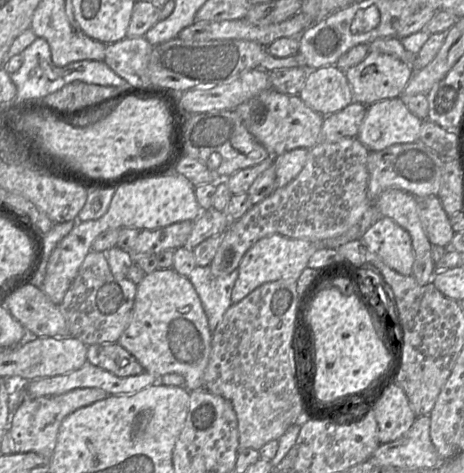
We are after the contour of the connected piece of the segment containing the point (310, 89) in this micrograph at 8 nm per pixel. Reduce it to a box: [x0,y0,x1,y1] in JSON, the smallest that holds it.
[298,65,354,117]

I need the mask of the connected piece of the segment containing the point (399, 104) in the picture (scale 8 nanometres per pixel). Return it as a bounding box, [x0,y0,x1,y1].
[357,97,423,151]

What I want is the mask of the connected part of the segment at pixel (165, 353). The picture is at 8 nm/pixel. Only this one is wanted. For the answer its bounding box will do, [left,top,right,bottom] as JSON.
[118,268,212,392]

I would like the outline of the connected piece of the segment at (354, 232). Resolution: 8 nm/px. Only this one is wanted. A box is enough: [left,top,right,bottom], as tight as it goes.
[231,202,383,304]

